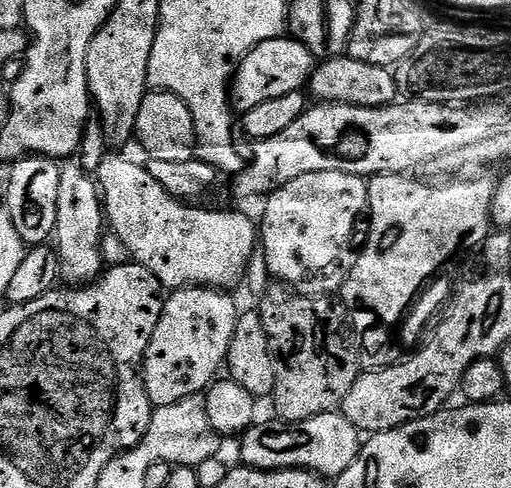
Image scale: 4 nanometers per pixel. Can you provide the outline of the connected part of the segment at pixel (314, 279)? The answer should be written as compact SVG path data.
M339 171L308 173L288 181L280 190L265 200L266 208L260 219L260 251L266 254L266 267L274 274L277 282L293 287L301 295L330 297L341 292L354 268L355 248L350 248L350 238L354 235L354 226L358 223L358 214L367 210L368 183L361 175L349 175Z

